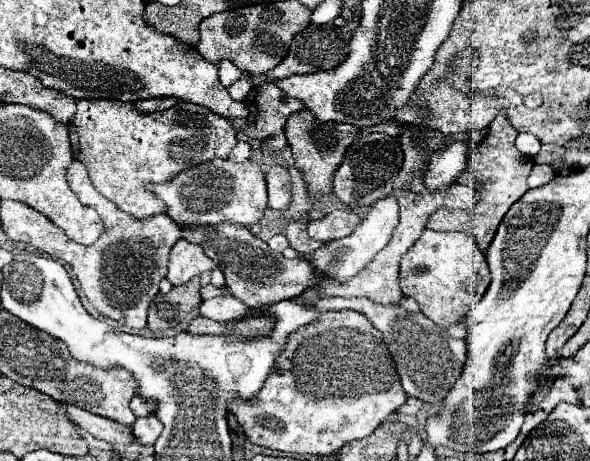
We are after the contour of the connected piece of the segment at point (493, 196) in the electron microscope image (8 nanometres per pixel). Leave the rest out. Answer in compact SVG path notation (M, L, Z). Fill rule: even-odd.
M505 113L497 115L497 119L489 125L487 137L483 143L471 149L469 153L469 167L457 177L457 183L471 185L479 193L479 203L471 209L437 209L427 219L427 229L433 231L461 231L471 237L475 237L481 251L487 251L503 215L509 211L509 207L529 189L527 187L527 175L533 167L533 159L525 157L515 149L515 137L517 131L507 121Z

